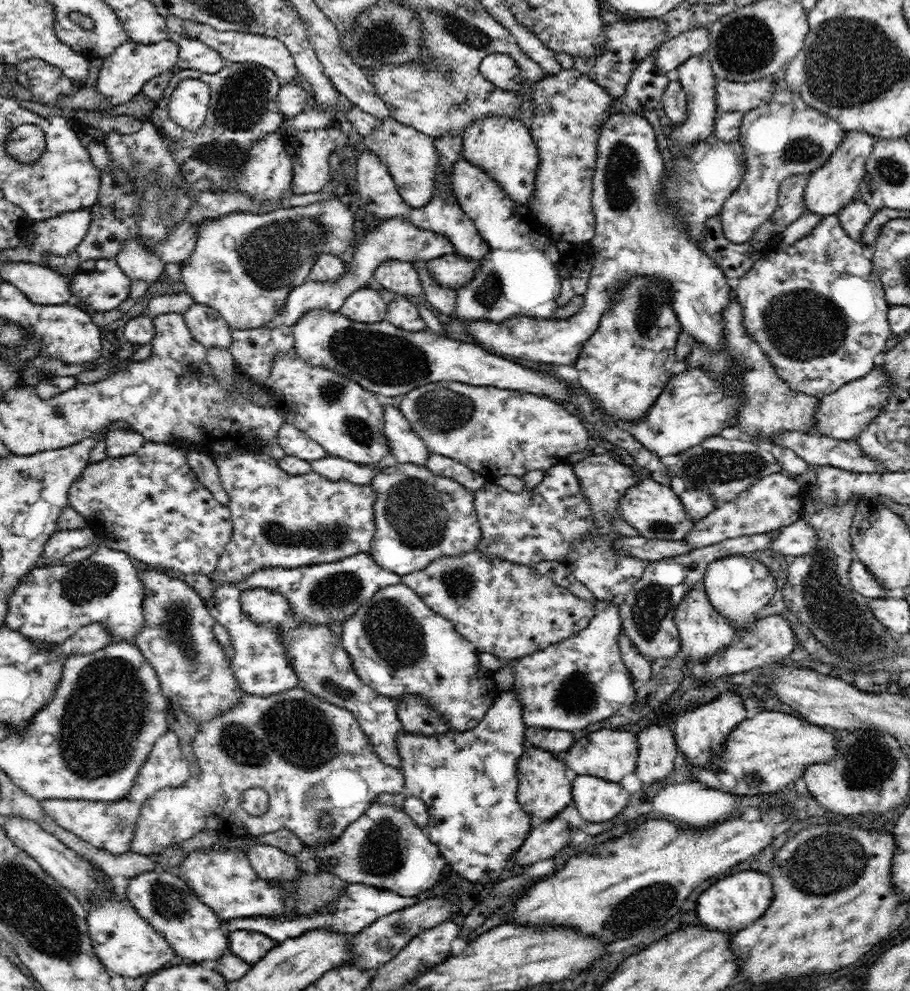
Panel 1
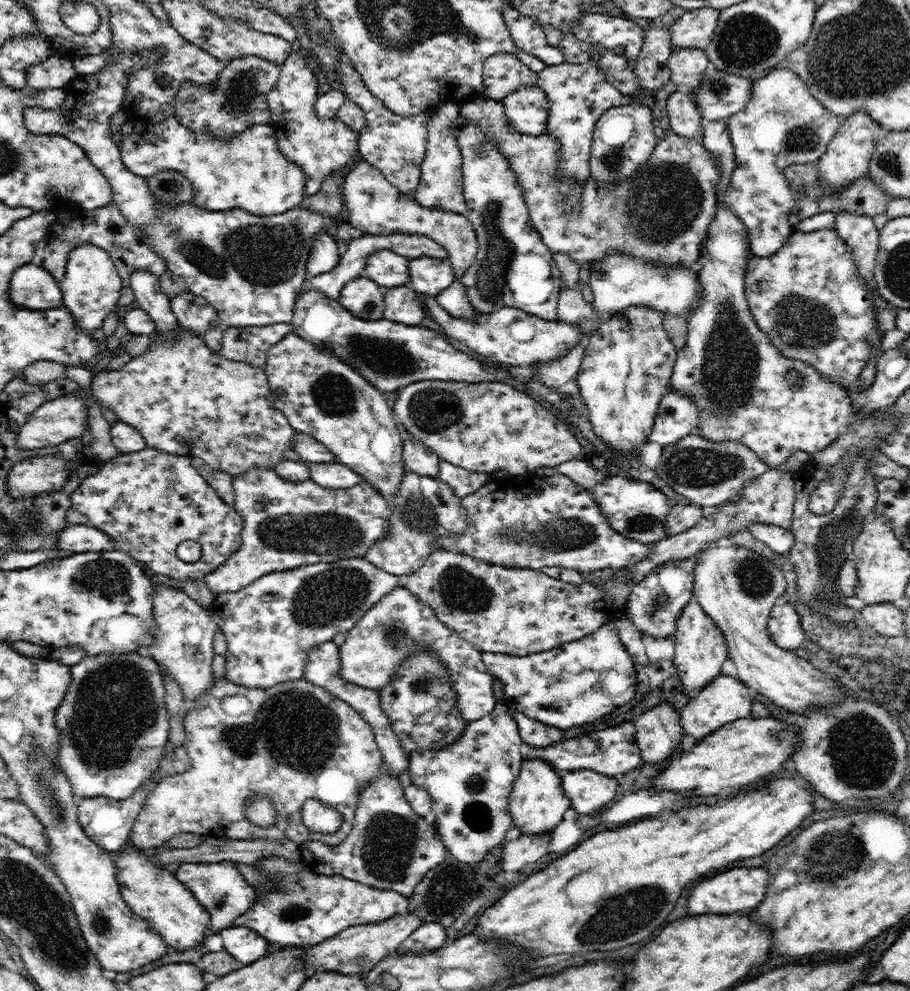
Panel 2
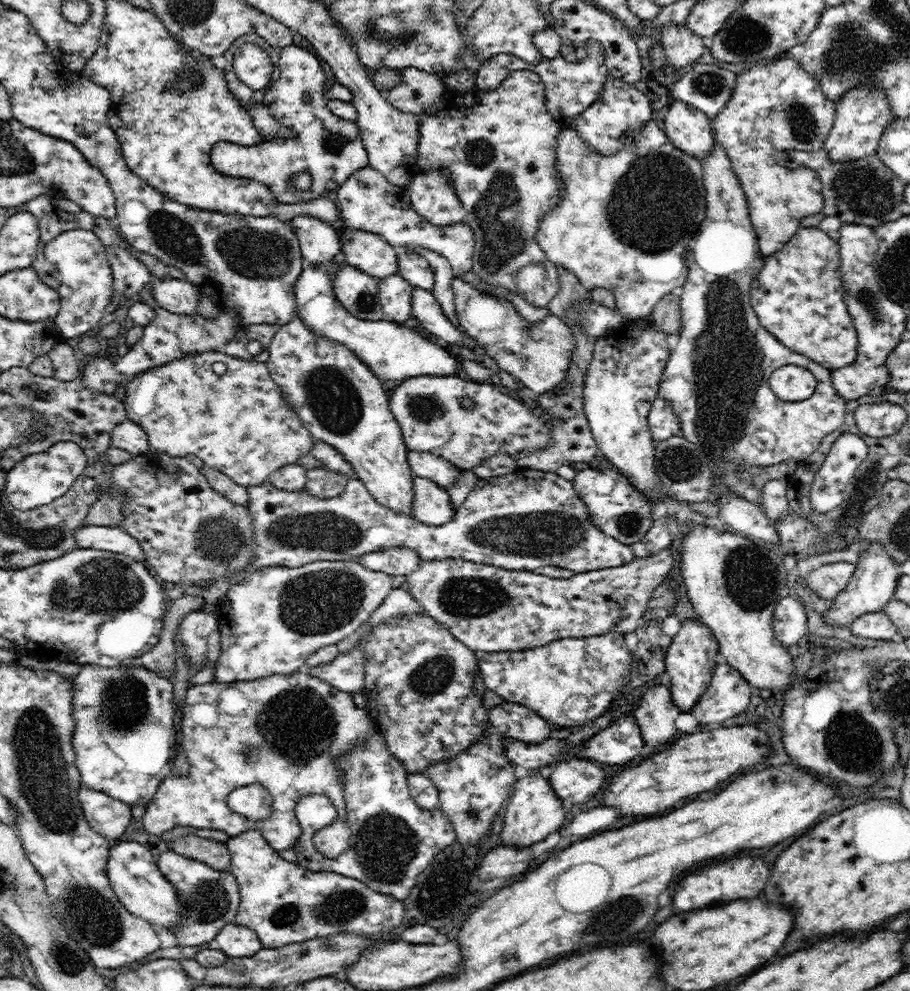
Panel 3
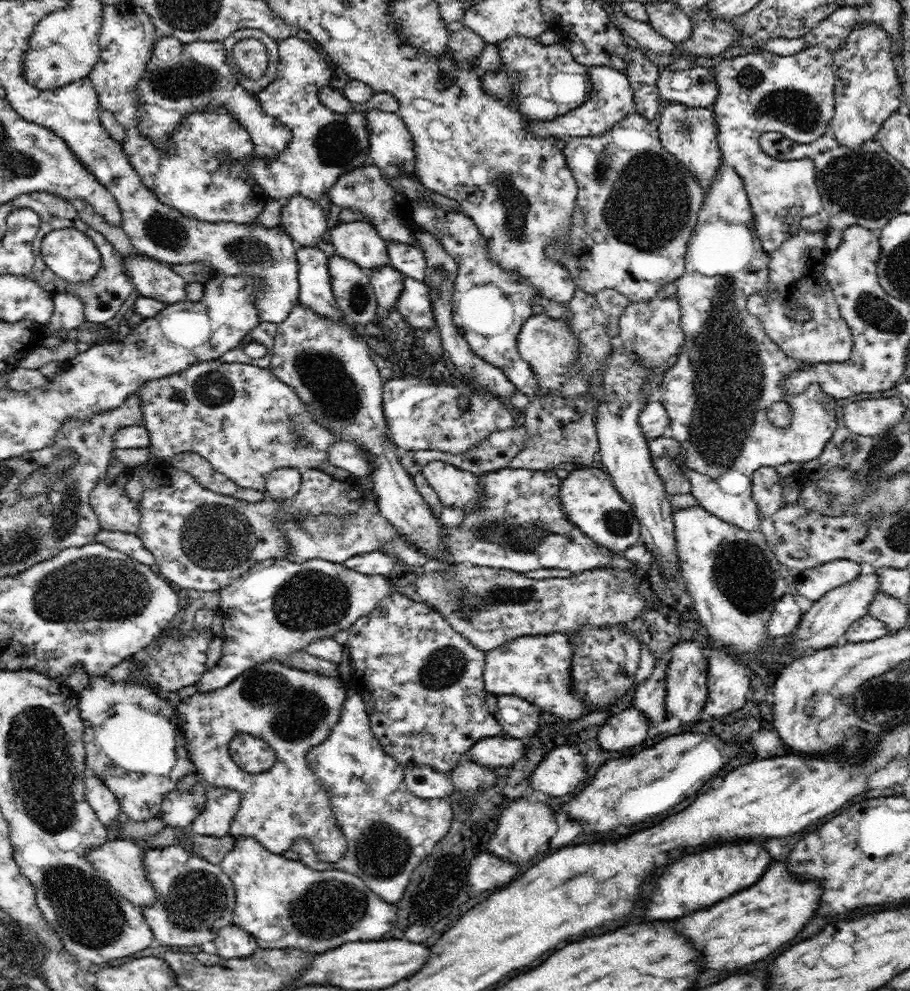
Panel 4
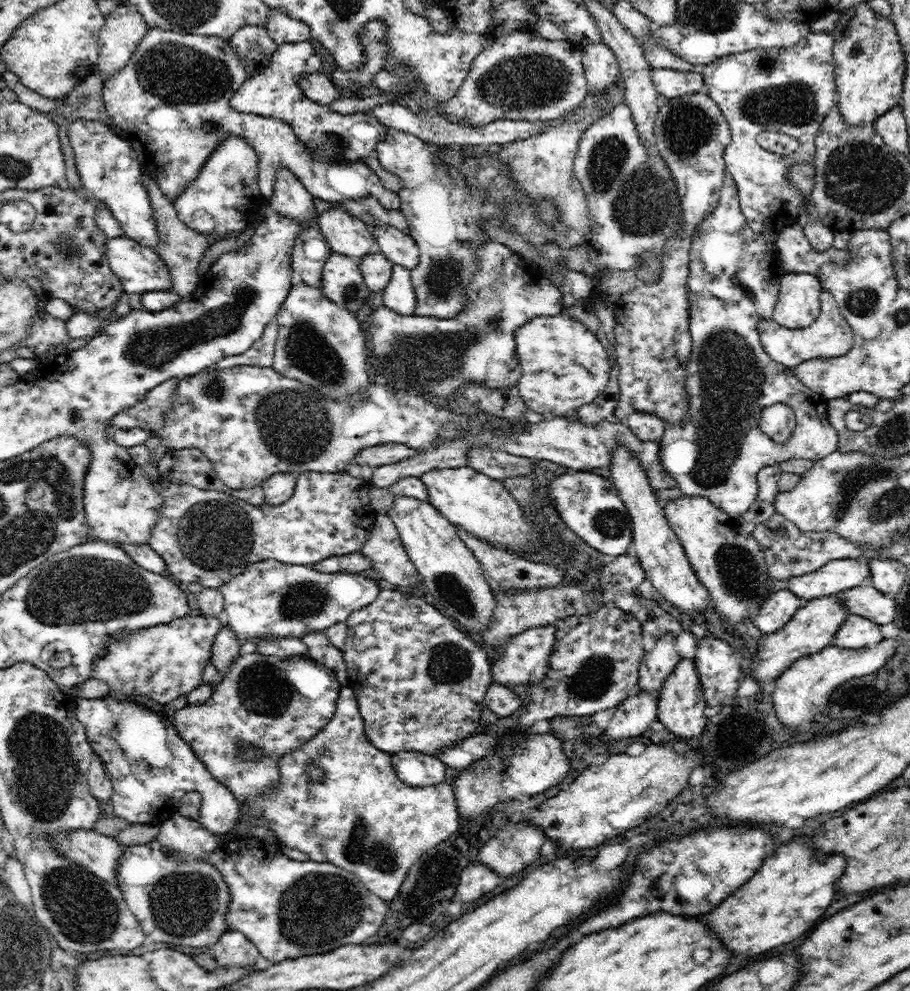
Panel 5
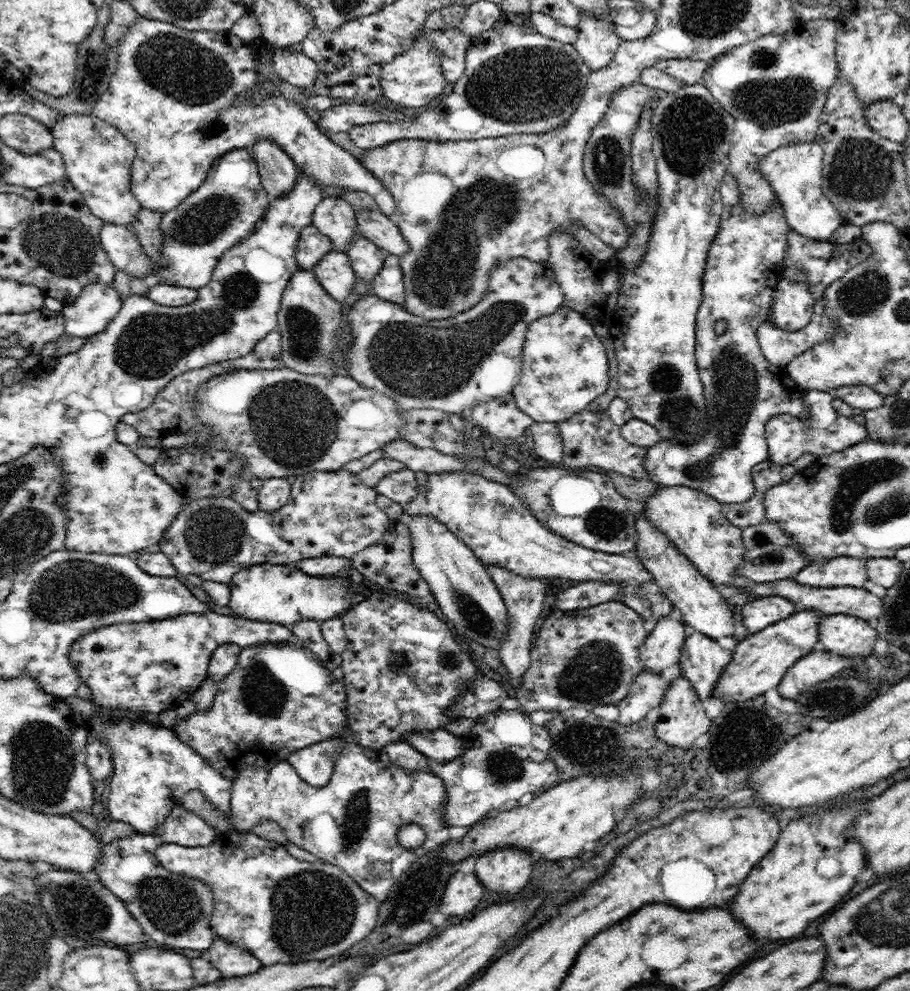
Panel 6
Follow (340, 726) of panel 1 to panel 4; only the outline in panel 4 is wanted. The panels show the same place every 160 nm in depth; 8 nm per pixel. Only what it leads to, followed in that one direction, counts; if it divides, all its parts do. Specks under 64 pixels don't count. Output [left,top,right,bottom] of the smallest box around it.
[160,659,348,864]

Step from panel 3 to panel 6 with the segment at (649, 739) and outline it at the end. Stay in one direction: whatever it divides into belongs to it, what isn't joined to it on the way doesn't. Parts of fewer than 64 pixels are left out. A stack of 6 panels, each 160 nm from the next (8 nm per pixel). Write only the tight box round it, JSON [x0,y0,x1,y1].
[640,616,686,674]

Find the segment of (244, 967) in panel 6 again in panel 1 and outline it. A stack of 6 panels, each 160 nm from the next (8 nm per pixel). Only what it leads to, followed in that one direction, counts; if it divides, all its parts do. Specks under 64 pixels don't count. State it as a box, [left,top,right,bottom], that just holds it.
[228,930,276,965]

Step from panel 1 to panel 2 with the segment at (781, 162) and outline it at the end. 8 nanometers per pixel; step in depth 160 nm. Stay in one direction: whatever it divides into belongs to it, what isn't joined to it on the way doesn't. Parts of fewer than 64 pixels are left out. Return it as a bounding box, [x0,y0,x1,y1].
[725,64,841,256]

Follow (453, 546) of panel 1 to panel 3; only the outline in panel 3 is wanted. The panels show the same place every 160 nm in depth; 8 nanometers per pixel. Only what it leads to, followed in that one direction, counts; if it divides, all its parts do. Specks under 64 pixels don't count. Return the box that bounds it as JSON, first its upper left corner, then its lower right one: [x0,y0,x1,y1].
[360,476,456,577]

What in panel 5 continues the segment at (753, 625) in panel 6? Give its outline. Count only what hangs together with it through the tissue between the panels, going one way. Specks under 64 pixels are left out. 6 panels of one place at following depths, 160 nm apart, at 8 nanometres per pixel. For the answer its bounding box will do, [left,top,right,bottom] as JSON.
[755,589,800,635]

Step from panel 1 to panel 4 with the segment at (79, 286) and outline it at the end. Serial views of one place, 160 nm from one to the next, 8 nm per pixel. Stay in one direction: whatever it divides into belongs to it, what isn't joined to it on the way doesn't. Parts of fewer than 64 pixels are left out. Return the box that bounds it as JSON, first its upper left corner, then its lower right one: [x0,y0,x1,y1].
[40,228,100,330]

